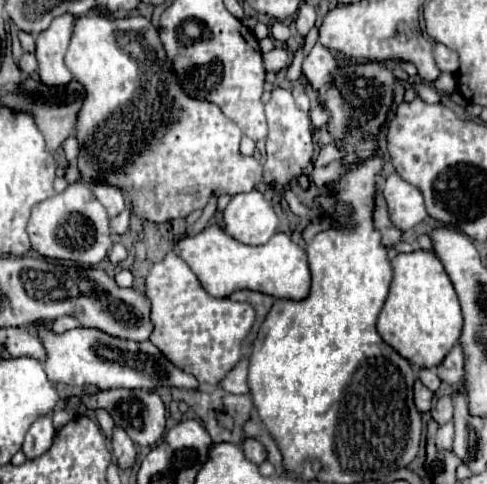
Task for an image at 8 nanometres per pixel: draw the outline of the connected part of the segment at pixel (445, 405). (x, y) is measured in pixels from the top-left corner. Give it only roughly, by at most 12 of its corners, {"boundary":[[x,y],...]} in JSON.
{"boundary":[[442,396],[432,418],[442,426],[452,420],[452,398]]}

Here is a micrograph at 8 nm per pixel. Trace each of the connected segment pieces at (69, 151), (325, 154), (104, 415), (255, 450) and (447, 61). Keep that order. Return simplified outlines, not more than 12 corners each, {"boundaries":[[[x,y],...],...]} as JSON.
{"boundaries":[[[68,138],[64,142],[66,160],[76,164],[80,146],[76,138]],[[334,146],[318,152],[314,166],[328,166],[338,158]],[[96,410],[96,420],[106,438],[112,438],[114,422],[106,410]],[[246,438],[244,454],[254,464],[266,462],[266,448],[256,438]],[[434,46],[436,64],[442,72],[458,72],[460,62],[454,50]]]}

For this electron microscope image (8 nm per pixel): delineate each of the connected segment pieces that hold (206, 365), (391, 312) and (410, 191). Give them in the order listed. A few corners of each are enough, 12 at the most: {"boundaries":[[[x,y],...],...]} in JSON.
{"boundaries":[[[174,252],[152,266],[150,342],[210,386],[242,358],[252,306],[210,296]],[[434,252],[392,260],[378,334],[434,368],[462,334]],[[396,172],[382,194],[400,230],[428,216],[420,190]]]}

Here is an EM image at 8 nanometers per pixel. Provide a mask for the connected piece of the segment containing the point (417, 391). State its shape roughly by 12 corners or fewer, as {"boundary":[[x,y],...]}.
{"boundary":[[420,380],[414,384],[414,402],[420,412],[432,406],[432,392]]}

